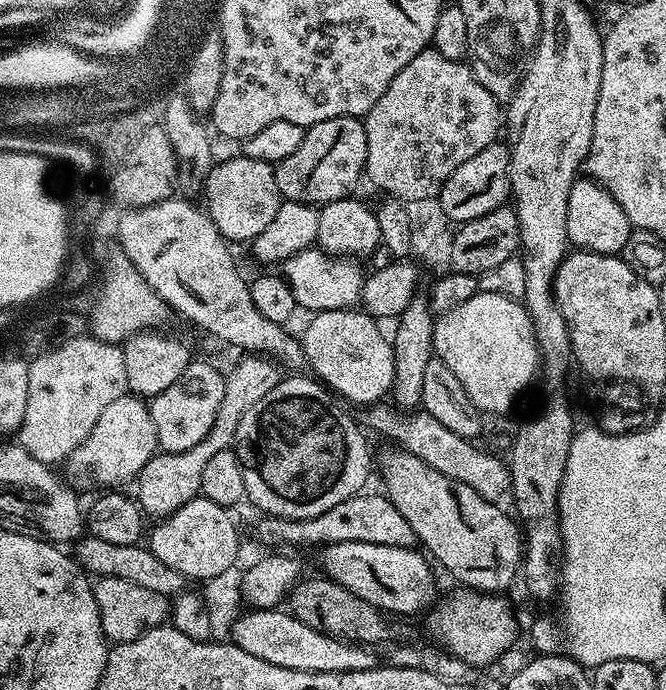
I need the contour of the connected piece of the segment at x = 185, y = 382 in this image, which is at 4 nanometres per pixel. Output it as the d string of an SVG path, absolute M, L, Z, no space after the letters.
M193 359L170 387L162 390L162 394L151 397L148 409L154 418L159 451L190 450L190 446L202 442L202 438L210 434L214 426L214 414L218 414L218 406L222 402L224 377L225 373L219 372L214 365L207 364L204 360Z

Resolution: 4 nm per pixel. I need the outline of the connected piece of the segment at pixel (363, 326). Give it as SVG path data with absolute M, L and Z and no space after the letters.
M344 308L315 313L311 317L312 321L304 328L302 343L307 367L312 367L311 375L319 380L323 387L335 393L341 401L349 400L350 403L356 404L355 406L367 406L383 401L391 393L396 375L391 339L387 335L384 337L383 330L379 328L381 325L367 311L358 311Z

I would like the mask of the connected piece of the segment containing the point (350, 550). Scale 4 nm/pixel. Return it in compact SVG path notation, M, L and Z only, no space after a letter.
M338 542L323 545L319 552L320 568L324 571L321 573L327 579L338 582L338 586L346 586L350 594L358 594L362 602L370 602L370 606L385 614L397 612L400 616L412 616L415 612L423 613L431 609L437 603L433 565L429 557L415 547L378 546L374 542Z

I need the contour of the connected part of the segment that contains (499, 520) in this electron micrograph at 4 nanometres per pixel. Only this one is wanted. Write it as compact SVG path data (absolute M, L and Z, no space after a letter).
M406 450L395 451L386 453L384 461L381 464L379 461L378 464L378 472L380 468L381 474L384 475L385 489L383 488L383 491L386 493L388 501L394 506L398 506L402 518L406 518L406 522L410 522L417 541L421 545L424 543L423 551L437 565L440 563L460 583L457 585L463 586L465 589L489 594L507 593L507 588L515 580L517 583L518 573L522 568L522 532L517 521L511 515L508 517L500 509L499 503L482 498L482 494L474 494L474 490L470 490L470 486L462 486L458 482L446 478L446 474L434 470L434 466L426 466L426 462L422 462L422 458L414 458L414 454L410 454Z

